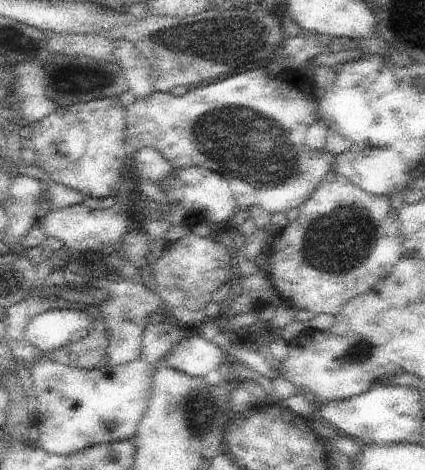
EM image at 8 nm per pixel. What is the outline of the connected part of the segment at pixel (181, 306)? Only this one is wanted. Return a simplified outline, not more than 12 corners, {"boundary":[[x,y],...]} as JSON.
{"boundary":[[193,233],[152,266],[163,314],[207,321],[214,292],[236,276],[223,243]]}

